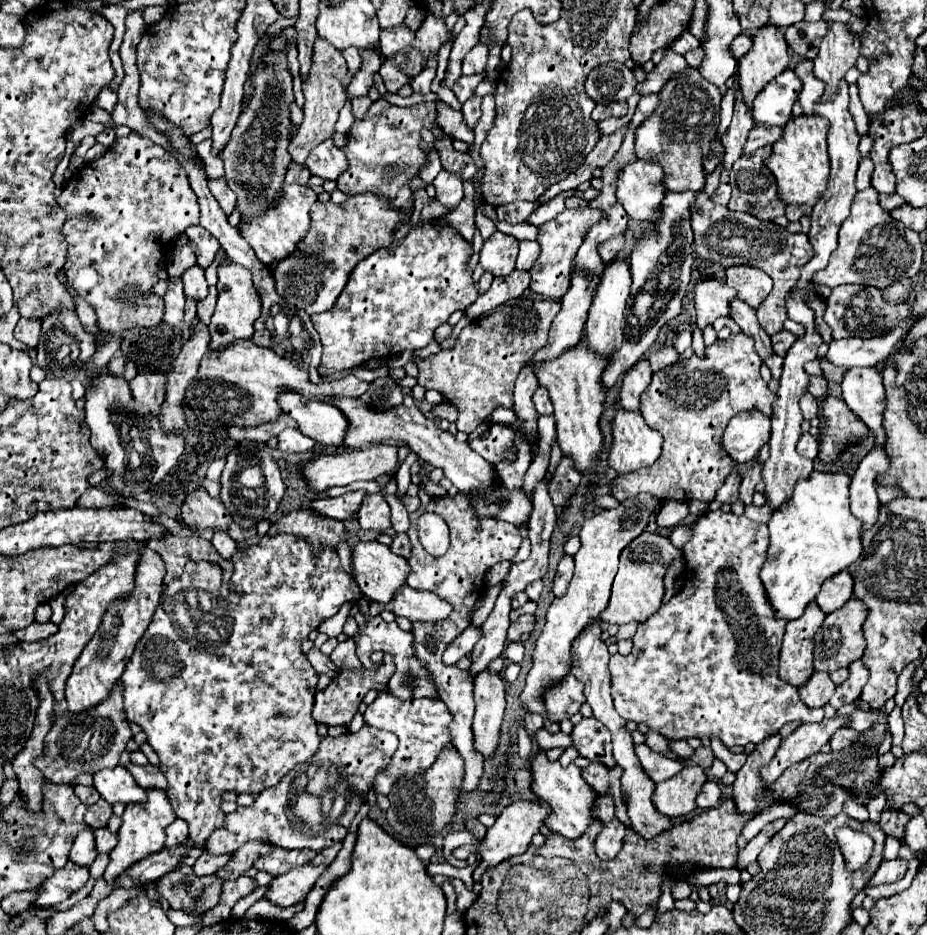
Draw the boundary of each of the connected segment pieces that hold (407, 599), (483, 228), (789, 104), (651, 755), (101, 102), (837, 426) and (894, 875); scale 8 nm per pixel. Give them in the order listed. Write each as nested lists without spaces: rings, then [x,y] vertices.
[[[401,587],[393,601],[383,605],[385,609],[393,611],[395,615],[407,617],[411,623],[441,623],[449,617],[453,611],[453,605],[445,601],[443,597],[437,597],[435,593],[429,591],[413,591],[411,587]]]
[[[481,201],[479,207],[477,207],[475,225],[477,225],[477,229],[479,229],[481,237],[483,237],[483,241],[487,241],[487,239],[497,231],[497,227],[495,227],[495,221],[483,213],[483,209],[485,209],[485,201]]]
[[[787,69],[755,97],[753,101],[753,121],[765,125],[785,125],[791,119],[793,103],[801,93],[801,81]]]
[[[637,745],[637,757],[645,769],[645,773],[655,781],[655,783],[661,783],[661,781],[667,781],[671,779],[673,775],[677,775],[683,765],[677,761],[677,759],[669,759],[661,753],[655,753],[649,745]]]
[[[109,87],[101,89],[101,93],[97,95],[97,101],[95,101],[95,105],[99,105],[101,109],[105,109],[105,111],[109,111],[109,113],[111,113],[111,109],[113,109],[115,103],[117,103],[117,93],[111,91]]]
[[[827,395],[823,401],[823,417],[827,421],[827,429],[819,435],[819,457],[825,461],[835,459],[845,443],[855,443],[865,437],[865,423],[851,413],[843,399]]]
[[[885,861],[885,865],[881,865],[877,869],[877,873],[871,877],[869,881],[869,887],[875,887],[875,885],[881,885],[881,883],[895,883],[899,879],[903,879],[907,871],[907,861]]]

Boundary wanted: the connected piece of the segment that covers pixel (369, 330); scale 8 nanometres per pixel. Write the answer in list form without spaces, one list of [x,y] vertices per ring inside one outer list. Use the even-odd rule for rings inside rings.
[[[423,221],[419,227],[411,229],[411,233],[399,243],[387,249],[379,249],[371,253],[367,259],[359,261],[351,271],[345,289],[341,291],[333,309],[313,315],[311,321],[321,335],[323,357],[317,367],[321,377],[333,375],[343,369],[361,367],[369,359],[391,359],[405,349],[421,349],[427,347],[433,339],[433,333],[439,325],[447,323],[453,311],[467,309],[477,299],[477,283],[471,279],[471,269],[467,269],[467,261],[473,255],[471,243],[467,243],[457,231],[441,229],[435,231],[431,221]]]

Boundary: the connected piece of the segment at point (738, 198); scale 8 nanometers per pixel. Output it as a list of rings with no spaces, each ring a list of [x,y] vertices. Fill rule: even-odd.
[[[771,145],[757,149],[757,151],[751,153],[749,157],[743,155],[739,161],[733,163],[731,181],[729,181],[731,187],[733,187],[733,195],[731,195],[731,201],[729,201],[729,205],[727,205],[729,209],[733,209],[733,211],[747,211],[747,213],[753,213],[755,217],[767,219],[767,221],[773,221],[775,217],[785,215],[787,205],[777,199],[775,177],[773,177],[771,171],[763,165],[763,161],[765,161],[769,155],[771,155]]]

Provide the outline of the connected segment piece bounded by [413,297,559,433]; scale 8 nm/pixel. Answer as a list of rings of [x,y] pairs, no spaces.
[[[527,297],[509,301],[509,305],[501,305],[493,313],[471,321],[457,337],[453,349],[441,349],[425,359],[413,359],[419,369],[417,383],[425,389],[441,391],[445,399],[457,407],[457,429],[473,433],[493,409],[513,407],[515,379],[535,351],[545,347],[547,333],[557,313],[559,301]]]

